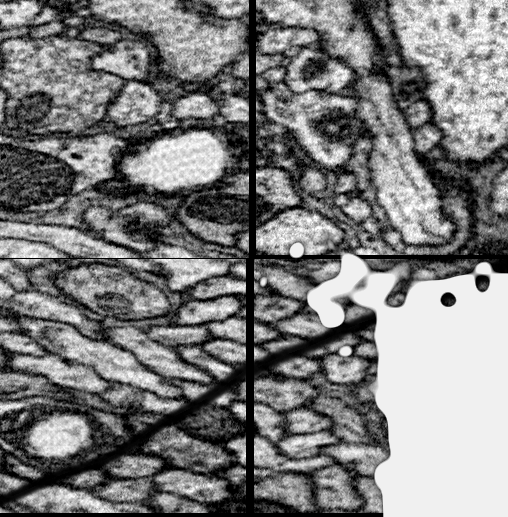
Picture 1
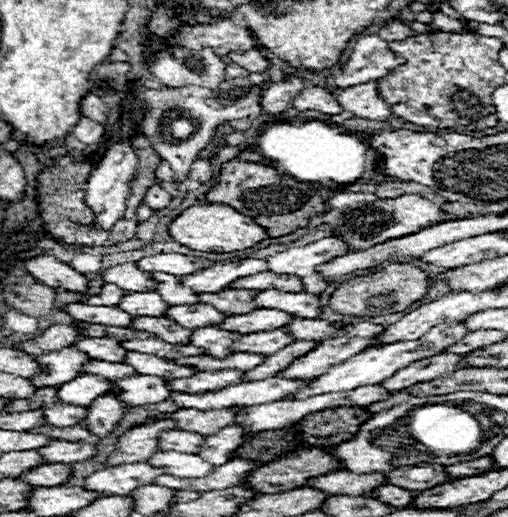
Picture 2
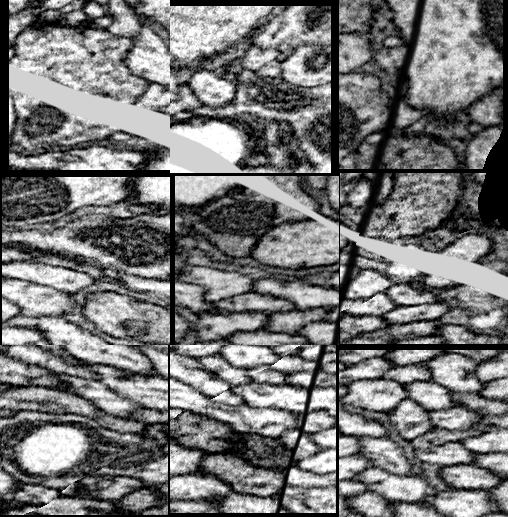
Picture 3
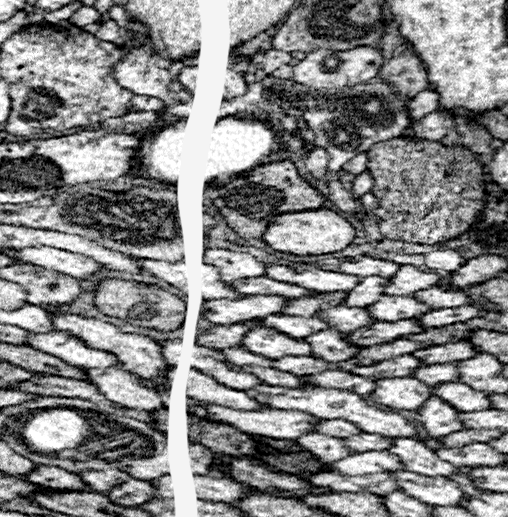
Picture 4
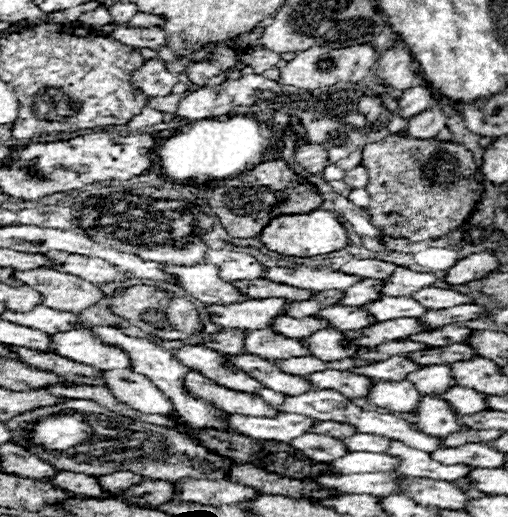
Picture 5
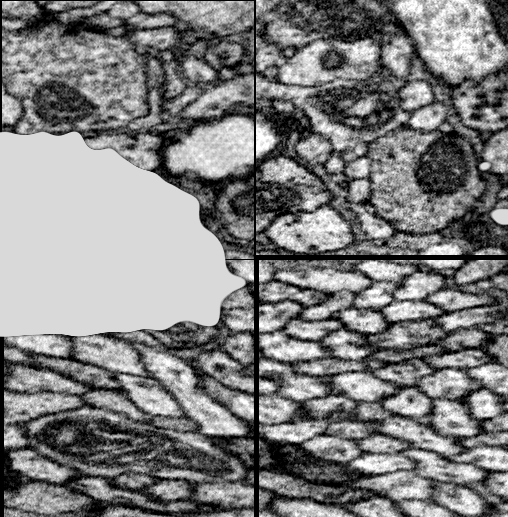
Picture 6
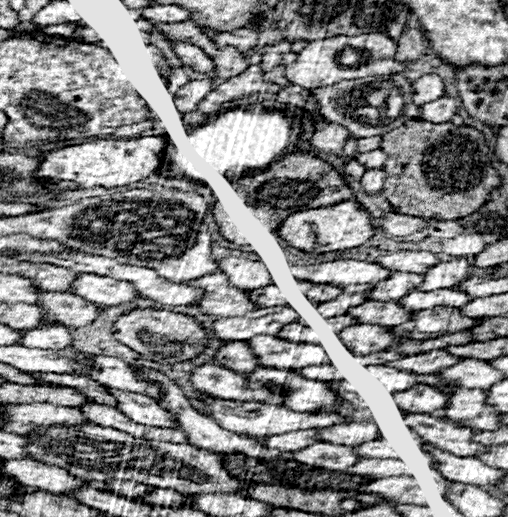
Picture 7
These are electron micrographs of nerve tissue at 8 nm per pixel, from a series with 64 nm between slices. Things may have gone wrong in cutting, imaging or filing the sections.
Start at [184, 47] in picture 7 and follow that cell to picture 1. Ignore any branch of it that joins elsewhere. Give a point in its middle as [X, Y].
[235, 109]

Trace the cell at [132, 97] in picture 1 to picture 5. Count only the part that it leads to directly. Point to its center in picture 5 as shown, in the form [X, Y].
[165, 104]

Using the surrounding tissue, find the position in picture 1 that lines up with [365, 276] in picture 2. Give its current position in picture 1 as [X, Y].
[139, 283]

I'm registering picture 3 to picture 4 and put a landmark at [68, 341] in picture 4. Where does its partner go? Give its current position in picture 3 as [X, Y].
[66, 355]

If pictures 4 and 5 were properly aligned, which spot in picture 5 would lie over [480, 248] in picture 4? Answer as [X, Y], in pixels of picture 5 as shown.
[469, 248]

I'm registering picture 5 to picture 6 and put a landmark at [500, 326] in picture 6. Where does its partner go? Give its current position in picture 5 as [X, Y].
[496, 325]

